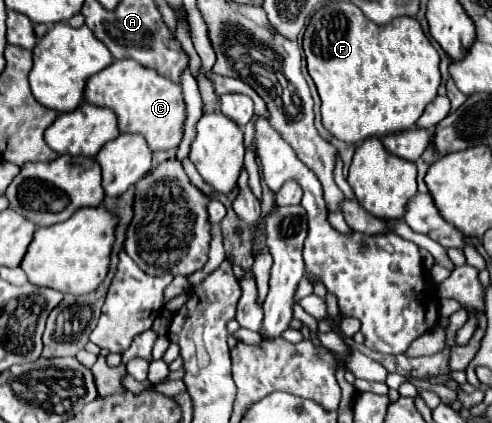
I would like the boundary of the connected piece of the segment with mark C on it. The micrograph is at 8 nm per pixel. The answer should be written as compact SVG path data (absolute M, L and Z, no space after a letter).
M113 61L109 67L95 73L85 85L85 101L111 109L117 115L119 131L143 135L151 151L173 149L181 143L181 125L185 119L181 85L165 81L165 77L159 77L159 73L139 65L137 61Z

